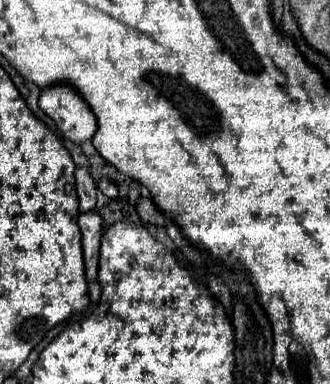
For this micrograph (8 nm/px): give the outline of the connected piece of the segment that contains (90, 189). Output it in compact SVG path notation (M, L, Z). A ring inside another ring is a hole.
M77 167L75 185L77 185L77 193L79 193L79 205L81 205L79 211L81 213L91 211L97 201L97 185L87 167Z

